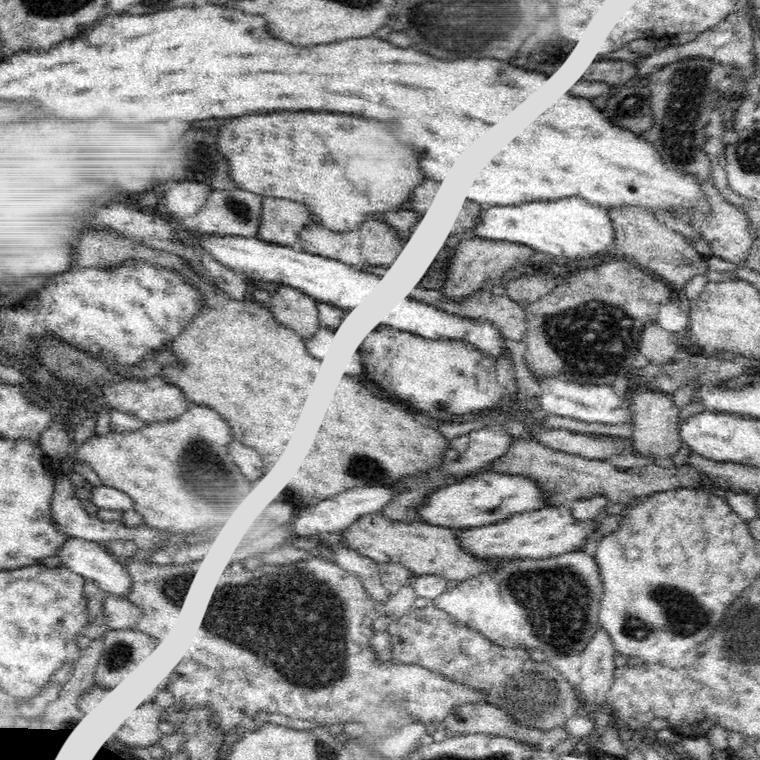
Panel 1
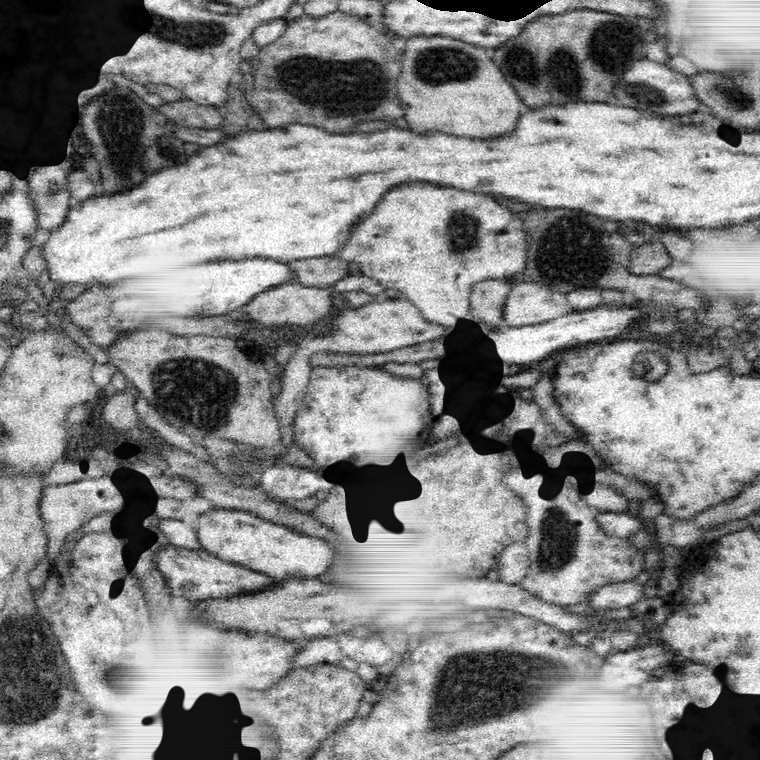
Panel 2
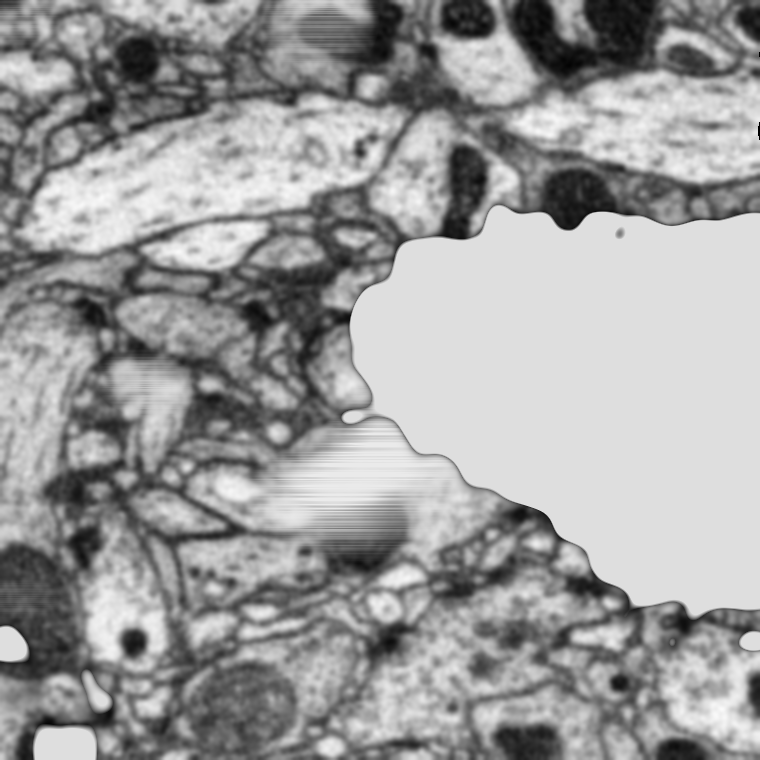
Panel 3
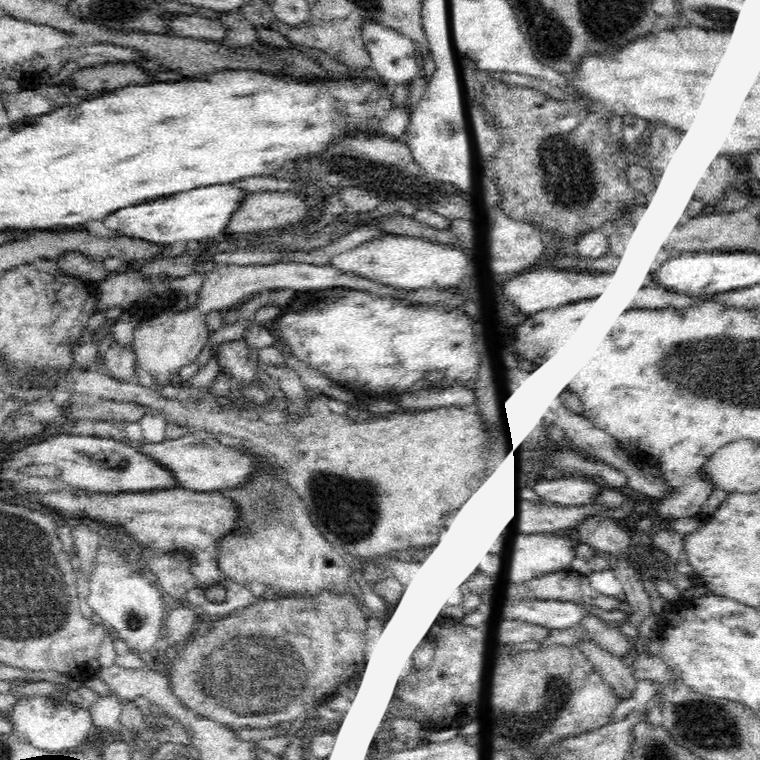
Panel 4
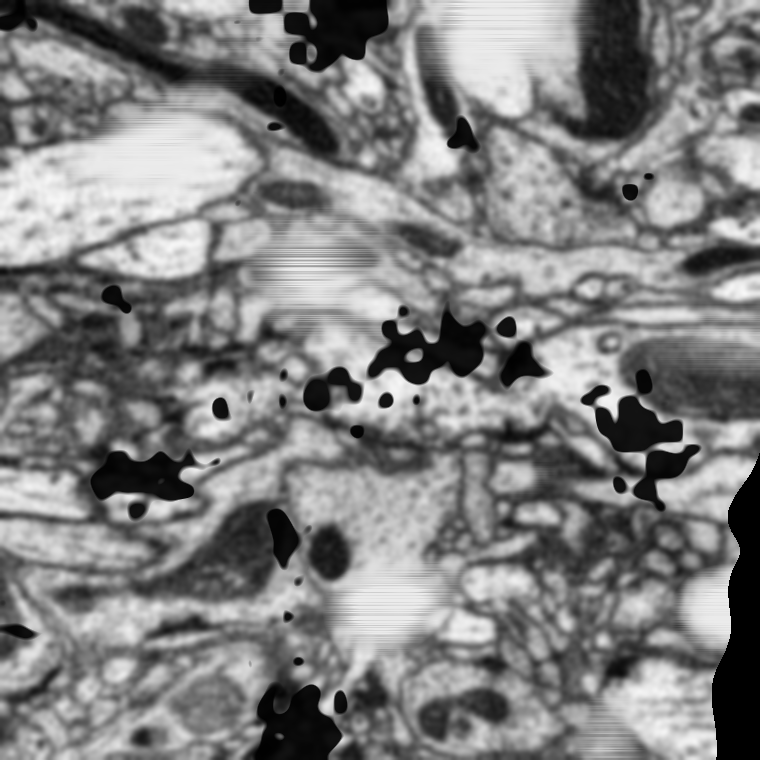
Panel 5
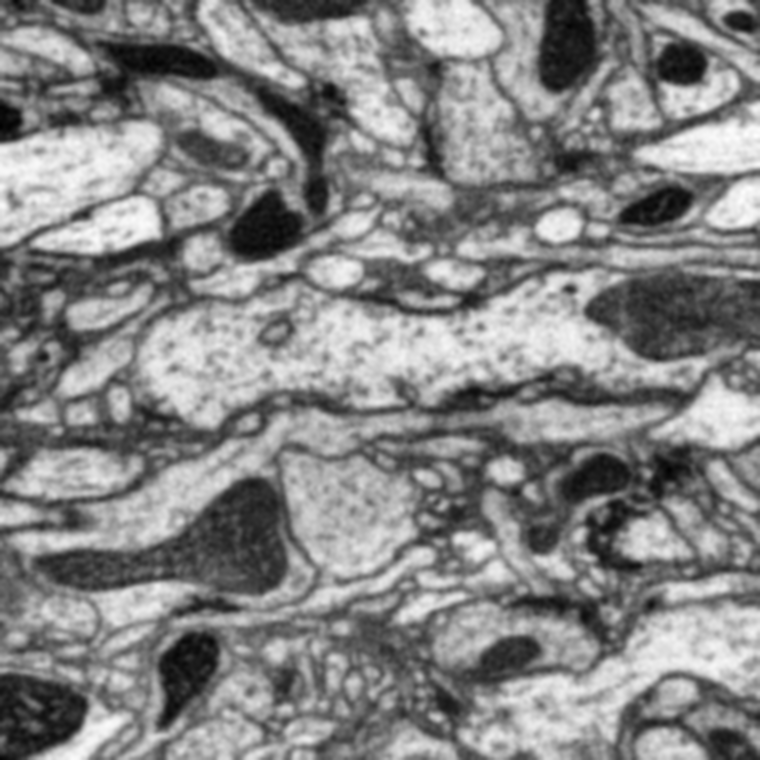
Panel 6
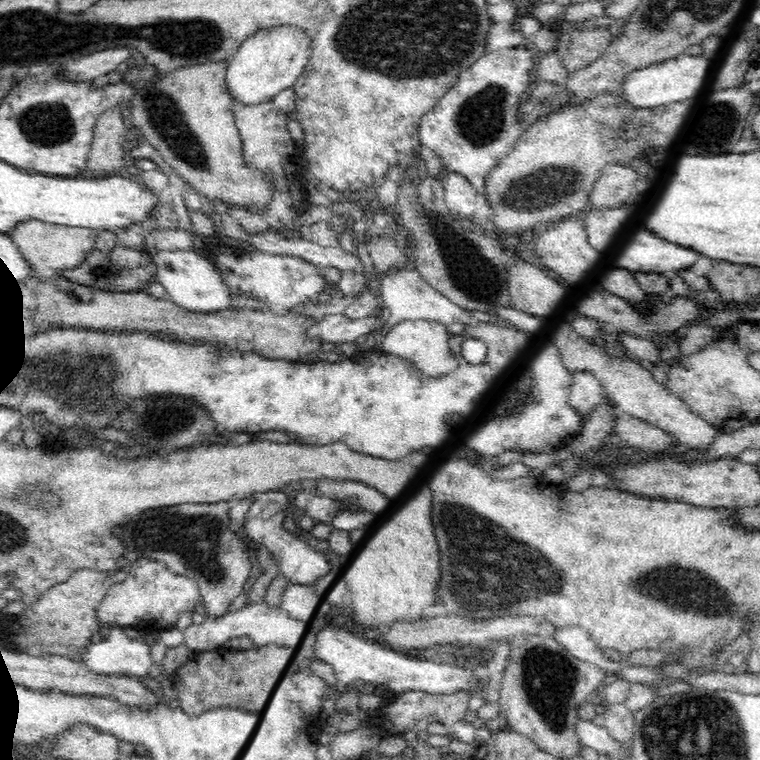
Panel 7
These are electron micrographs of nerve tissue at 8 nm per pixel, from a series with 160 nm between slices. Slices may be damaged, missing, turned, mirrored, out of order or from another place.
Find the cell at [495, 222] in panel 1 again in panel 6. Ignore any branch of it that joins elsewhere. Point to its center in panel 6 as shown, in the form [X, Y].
[111, 229]

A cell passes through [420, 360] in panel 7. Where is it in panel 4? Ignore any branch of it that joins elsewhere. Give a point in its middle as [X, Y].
[412, 264]

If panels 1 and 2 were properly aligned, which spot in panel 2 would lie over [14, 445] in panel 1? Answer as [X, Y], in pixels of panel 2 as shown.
[738, 547]

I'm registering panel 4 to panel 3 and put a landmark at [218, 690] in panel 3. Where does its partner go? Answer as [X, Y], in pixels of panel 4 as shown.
[225, 651]

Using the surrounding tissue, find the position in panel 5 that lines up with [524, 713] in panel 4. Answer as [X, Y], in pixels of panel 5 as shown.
[463, 733]

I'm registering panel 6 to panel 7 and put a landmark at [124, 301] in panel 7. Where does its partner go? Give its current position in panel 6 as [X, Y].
[635, 248]

